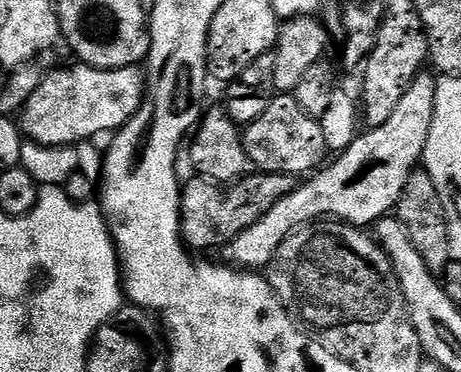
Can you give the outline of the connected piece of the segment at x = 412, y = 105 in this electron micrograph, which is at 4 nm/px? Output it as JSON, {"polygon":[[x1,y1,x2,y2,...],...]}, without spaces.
{"polygon":[[430,70,420,71,419,76,409,85,409,89,405,89,405,97,401,97,401,102,397,104,397,109,393,109,389,121,385,121,380,127,364,130,341,152,336,158,339,159,336,163,328,162,318,174,304,182,308,182,304,187,303,184,296,186,294,191,278,199,257,222,246,227,240,235,227,240,222,248,222,251,224,250,222,262,235,269,266,268,271,258,278,253,279,246,287,240,288,235,324,217,364,229,370,228,381,219,388,218,394,212,395,202,401,197,401,189,405,189,405,181,409,181,409,177,420,166,423,158,423,150,429,141,429,129,433,125,438,84,439,79]]}

